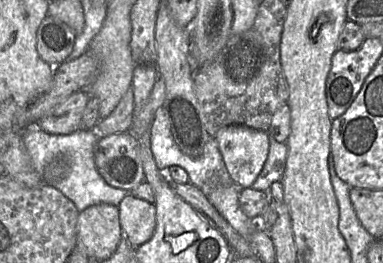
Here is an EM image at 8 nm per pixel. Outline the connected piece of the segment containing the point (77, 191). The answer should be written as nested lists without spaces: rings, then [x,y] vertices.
[[[37,123],[30,124],[22,132],[23,143],[32,166],[41,176],[50,162],[57,156],[66,156],[70,159],[69,175],[58,183],[49,184],[55,186],[70,199],[79,212],[100,203],[119,206],[122,199],[130,193],[110,186],[99,174],[95,164],[94,150],[101,136],[97,128],[79,129],[71,134],[51,134],[42,130]]]

